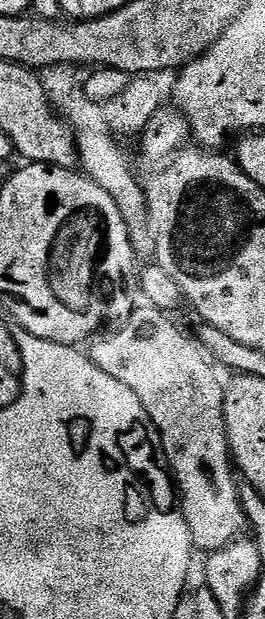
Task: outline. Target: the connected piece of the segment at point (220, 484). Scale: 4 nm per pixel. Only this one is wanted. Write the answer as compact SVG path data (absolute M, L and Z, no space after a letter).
M137 306L130 318L124 320L119 329L113 330L116 332L109 339L97 338L91 344L90 358L94 365L98 365L98 369L102 369L102 373L110 373L110 377L122 381L131 389L134 397L142 401L142 409L146 409L150 421L160 430L160 443L168 458L174 482L180 490L178 506L186 517L193 548L200 550L201 547L204 553L211 553L241 538L246 531L238 479L230 462L228 430L224 424L225 388L222 383L220 387L217 368L210 362L200 343L192 335L183 335L168 319L171 318L157 307Z

